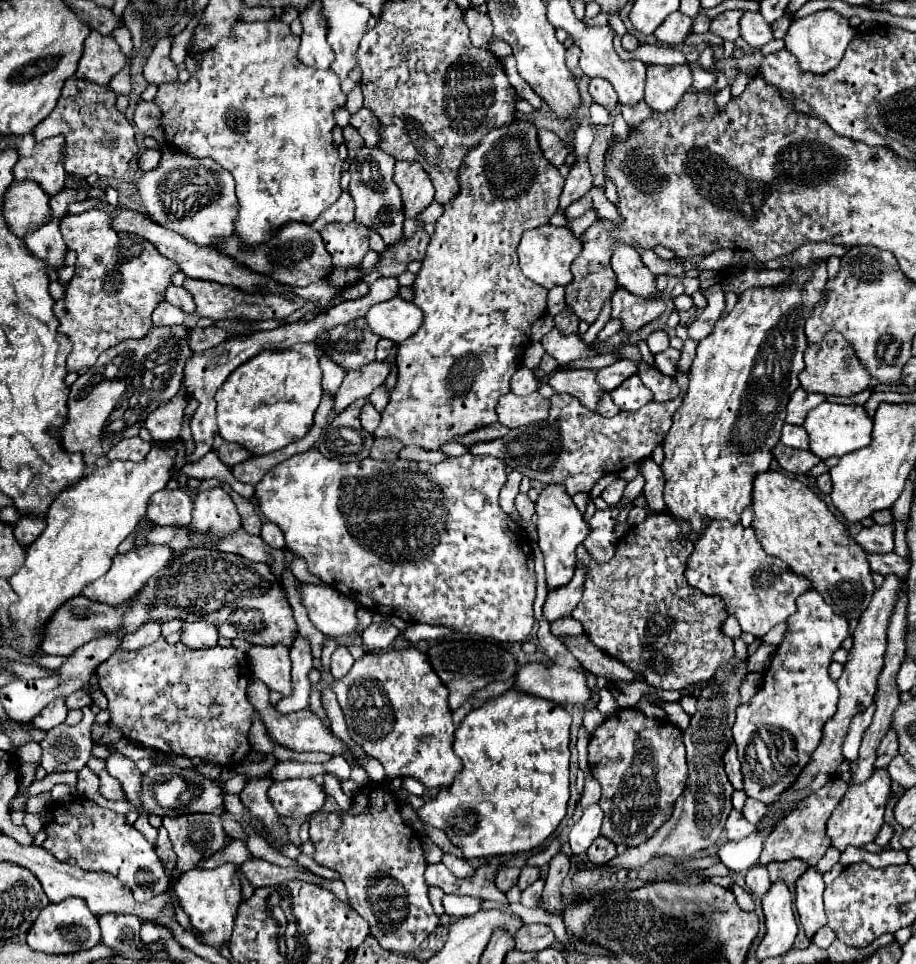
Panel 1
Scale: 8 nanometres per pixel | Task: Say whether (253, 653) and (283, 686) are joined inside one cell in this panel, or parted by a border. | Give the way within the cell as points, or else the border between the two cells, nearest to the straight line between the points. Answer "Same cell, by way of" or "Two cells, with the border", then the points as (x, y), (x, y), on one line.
Same cell, by way of (269, 673)

